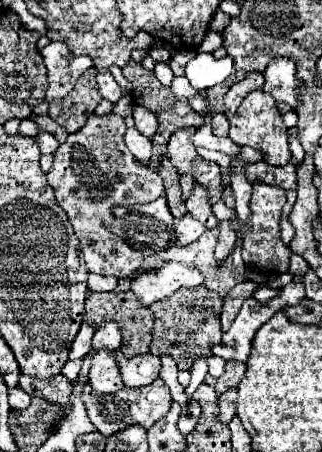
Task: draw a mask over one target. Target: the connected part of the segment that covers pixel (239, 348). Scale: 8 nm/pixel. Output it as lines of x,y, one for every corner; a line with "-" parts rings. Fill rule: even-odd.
287,284
285,290
269,302
257,302
255,298
247,298
233,320
231,328
223,332
221,344
211,348
213,356
221,356
223,360
241,360
245,362
251,352
251,342
255,332
265,324
275,312
285,306
299,304
305,298
303,284

